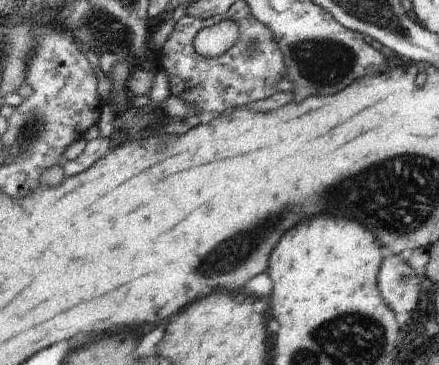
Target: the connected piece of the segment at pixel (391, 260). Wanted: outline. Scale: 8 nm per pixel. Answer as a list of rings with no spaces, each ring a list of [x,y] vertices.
[[[387,254],[377,276],[377,289],[385,305],[393,313],[411,311],[417,303],[417,279],[415,271],[399,258],[398,254]]]

